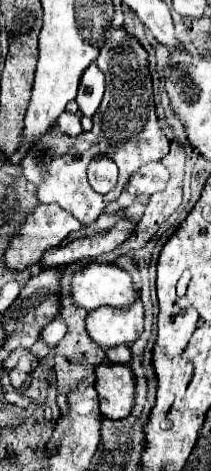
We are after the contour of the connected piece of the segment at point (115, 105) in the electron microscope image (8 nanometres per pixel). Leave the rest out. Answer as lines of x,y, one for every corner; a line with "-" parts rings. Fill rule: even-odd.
123,26
111,30
109,38
99,50
97,58
99,70
105,74
107,90
103,102
93,116
93,130
83,132
75,138
51,128
41,140
43,156
43,178
35,178
35,150
21,158
23,176
37,188
37,198
41,204
59,204
63,210
71,212
85,226
93,224
109,206
117,200
123,188
129,184
129,178
149,162
161,160
169,152
169,140
157,124
155,100
153,100
153,82
149,74
149,58
139,40
125,32
-
107,154
119,166
119,182
115,190
101,196
87,182
87,164
91,158

